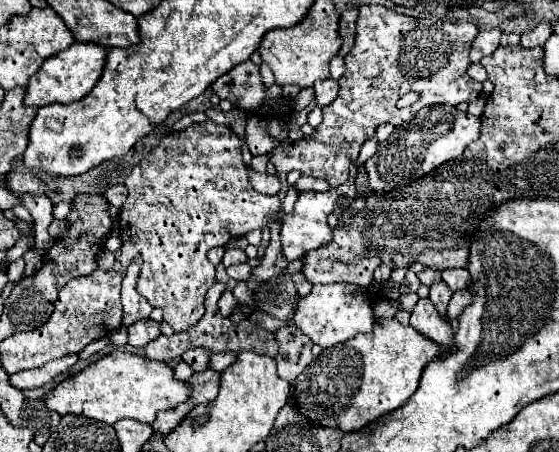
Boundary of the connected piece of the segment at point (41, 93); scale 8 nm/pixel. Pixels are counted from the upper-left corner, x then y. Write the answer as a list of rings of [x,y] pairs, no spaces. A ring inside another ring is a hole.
[[[72,43],[68,49],[60,51],[58,55],[46,59],[42,67],[30,77],[28,89],[26,89],[26,105],[44,107],[50,103],[74,103],[80,101],[84,95],[90,93],[90,89],[96,85],[96,81],[102,75],[104,63],[106,63],[108,49],[94,43]]]

